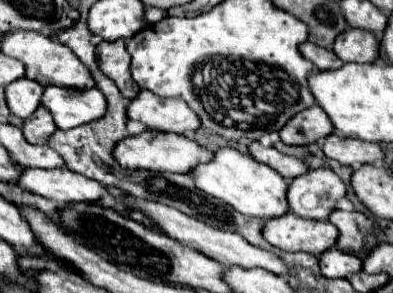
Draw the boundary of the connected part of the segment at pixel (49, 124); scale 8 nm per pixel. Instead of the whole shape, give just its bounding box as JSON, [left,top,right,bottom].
[22,106,58,144]

